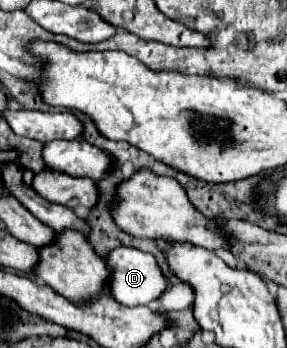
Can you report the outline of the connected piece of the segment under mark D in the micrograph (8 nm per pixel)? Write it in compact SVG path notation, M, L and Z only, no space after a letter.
M119 247L107 255L107 265L109 269L113 269L107 293L115 297L115 301L119 301L121 305L127 305L127 307L149 305L155 299L159 299L167 289L167 277L163 275L155 255L151 253L143 253L133 247Z

